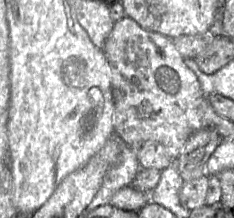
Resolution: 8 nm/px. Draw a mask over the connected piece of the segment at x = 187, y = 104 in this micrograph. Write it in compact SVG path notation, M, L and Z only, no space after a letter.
M126 16L115 22L108 37L104 53L111 71L111 86L114 98L114 131L125 145L139 149L147 142L164 146L175 160L183 150L188 138L196 131L209 128L205 125L205 101L195 73L187 67L172 39L143 29L135 20Z

